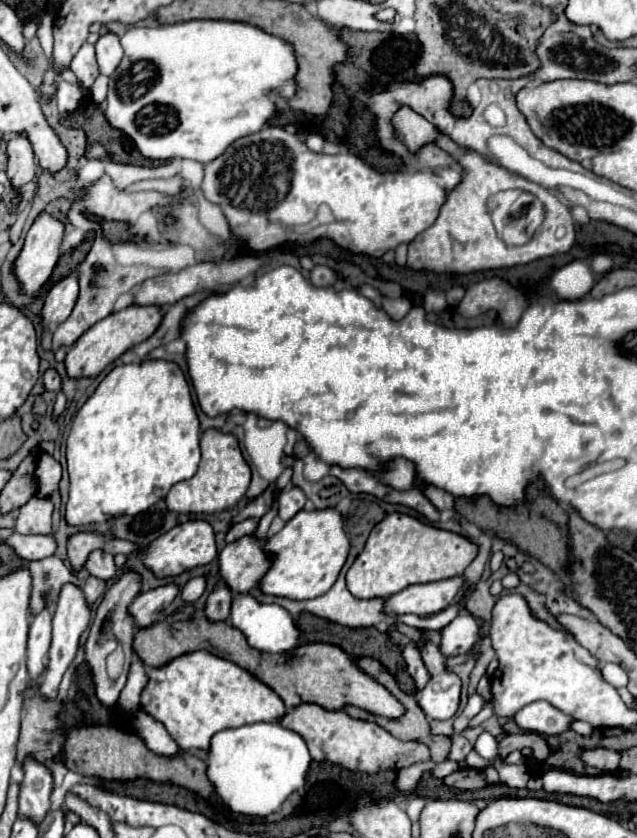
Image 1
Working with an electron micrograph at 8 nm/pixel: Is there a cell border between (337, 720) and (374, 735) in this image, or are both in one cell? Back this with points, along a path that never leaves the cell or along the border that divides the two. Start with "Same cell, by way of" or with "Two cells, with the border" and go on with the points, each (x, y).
Same cell, by way of (355, 728)

